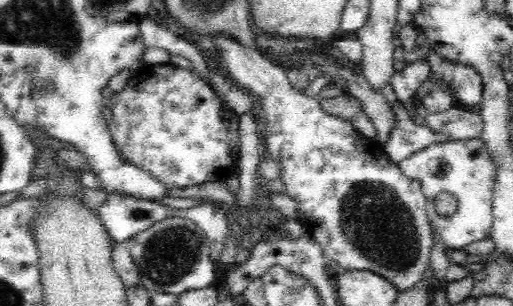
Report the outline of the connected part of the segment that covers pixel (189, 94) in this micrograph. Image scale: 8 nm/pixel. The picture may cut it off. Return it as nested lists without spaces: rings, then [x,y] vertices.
[[[145,64],[135,76],[129,78],[123,92],[111,98],[113,120],[109,124],[109,132],[119,154],[125,162],[131,162],[137,168],[147,170],[163,184],[167,184],[173,192],[181,194],[187,188],[209,184],[209,182],[225,182],[227,176],[239,166],[241,152],[241,136],[239,136],[239,116],[231,112],[231,108],[219,100],[217,92],[195,72],[169,66],[153,66]]]

